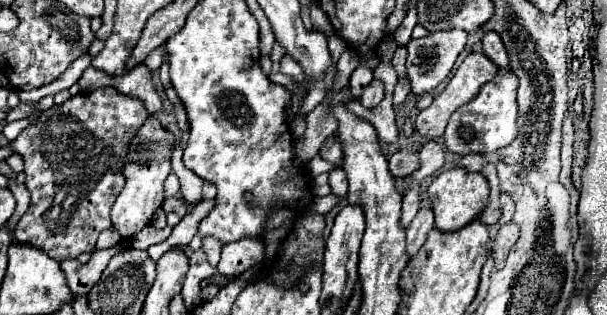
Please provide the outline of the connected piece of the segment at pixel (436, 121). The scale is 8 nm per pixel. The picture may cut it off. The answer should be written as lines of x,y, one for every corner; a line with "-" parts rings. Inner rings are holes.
478,52
468,54
468,56
464,58
464,62
458,66
458,70
454,72
454,76
450,78
448,86
434,98
434,102
432,102
428,108
420,110
420,114
416,116
416,130
418,130
424,138
438,138
438,136
442,136
450,114
452,114
458,106
462,106
462,104
466,104
468,100
472,100
472,98
476,96
478,88
480,88
482,84
486,84
490,78
494,78
496,72
498,72
498,66
494,66
494,62
490,62
490,58
486,58
484,54
478,54

